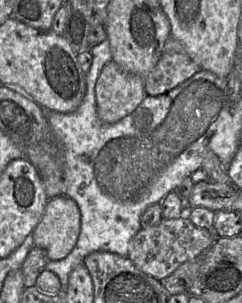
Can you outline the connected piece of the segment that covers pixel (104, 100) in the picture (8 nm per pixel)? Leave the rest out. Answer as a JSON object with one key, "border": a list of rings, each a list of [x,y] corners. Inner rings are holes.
{"border":[[[113,60],[103,67],[96,82],[95,94],[97,116],[106,124],[116,123],[131,114],[147,95],[144,78],[123,70]]]}

